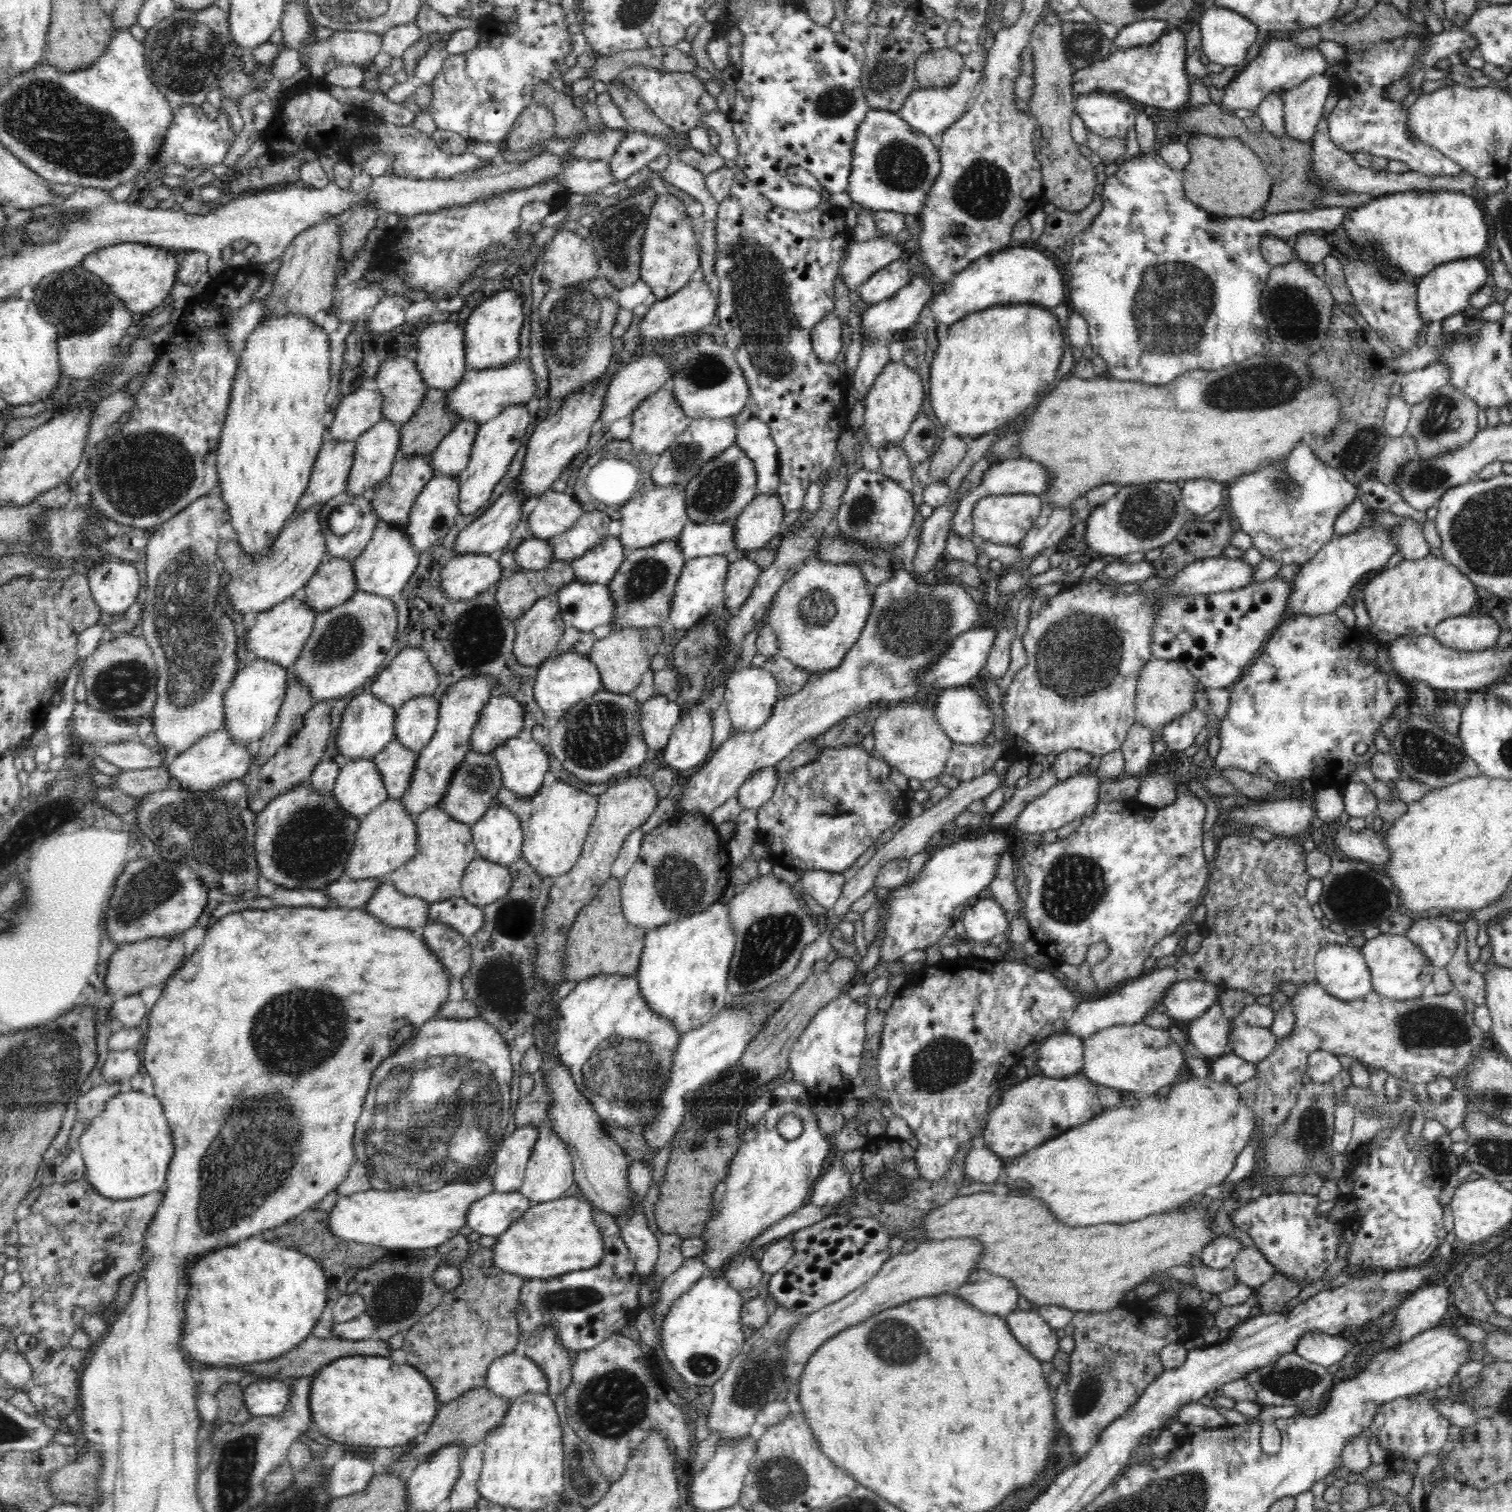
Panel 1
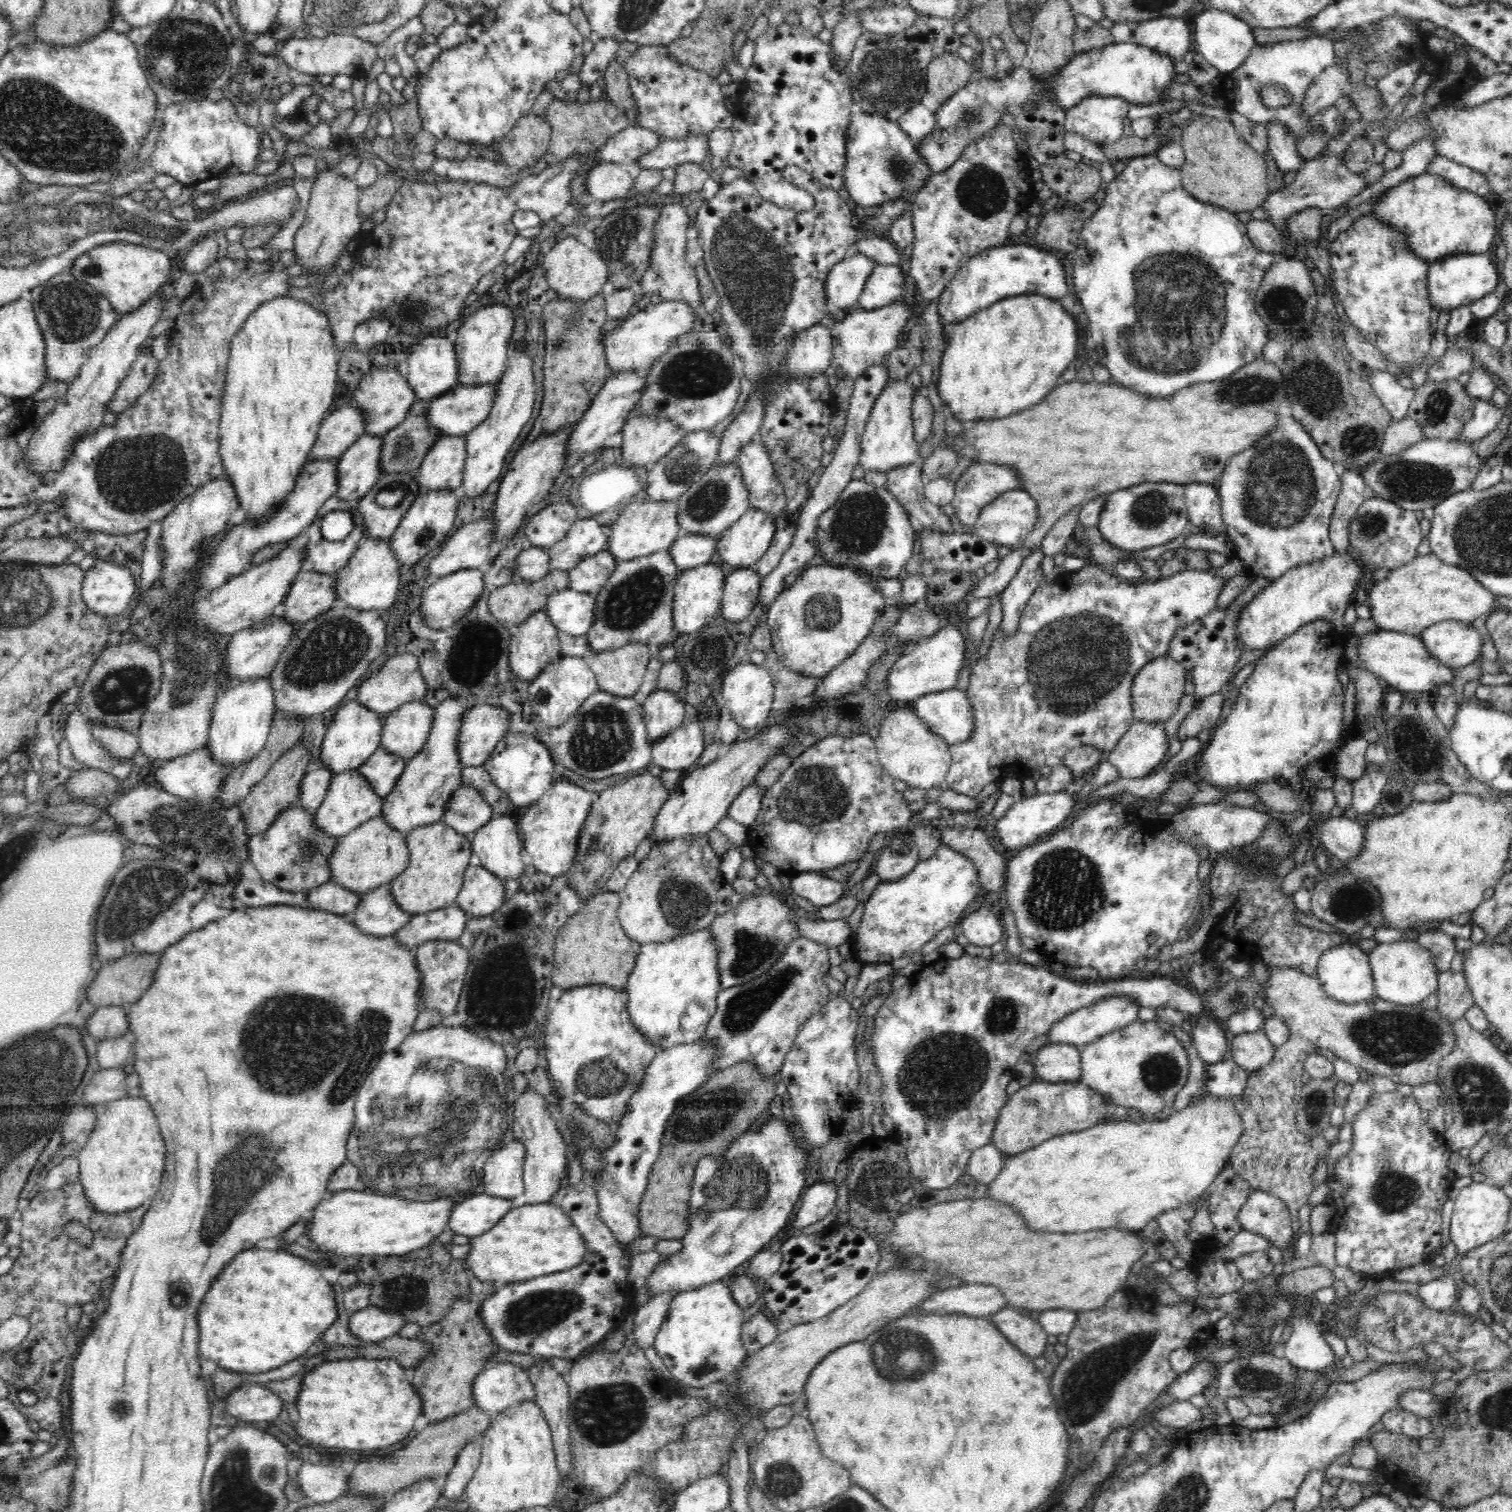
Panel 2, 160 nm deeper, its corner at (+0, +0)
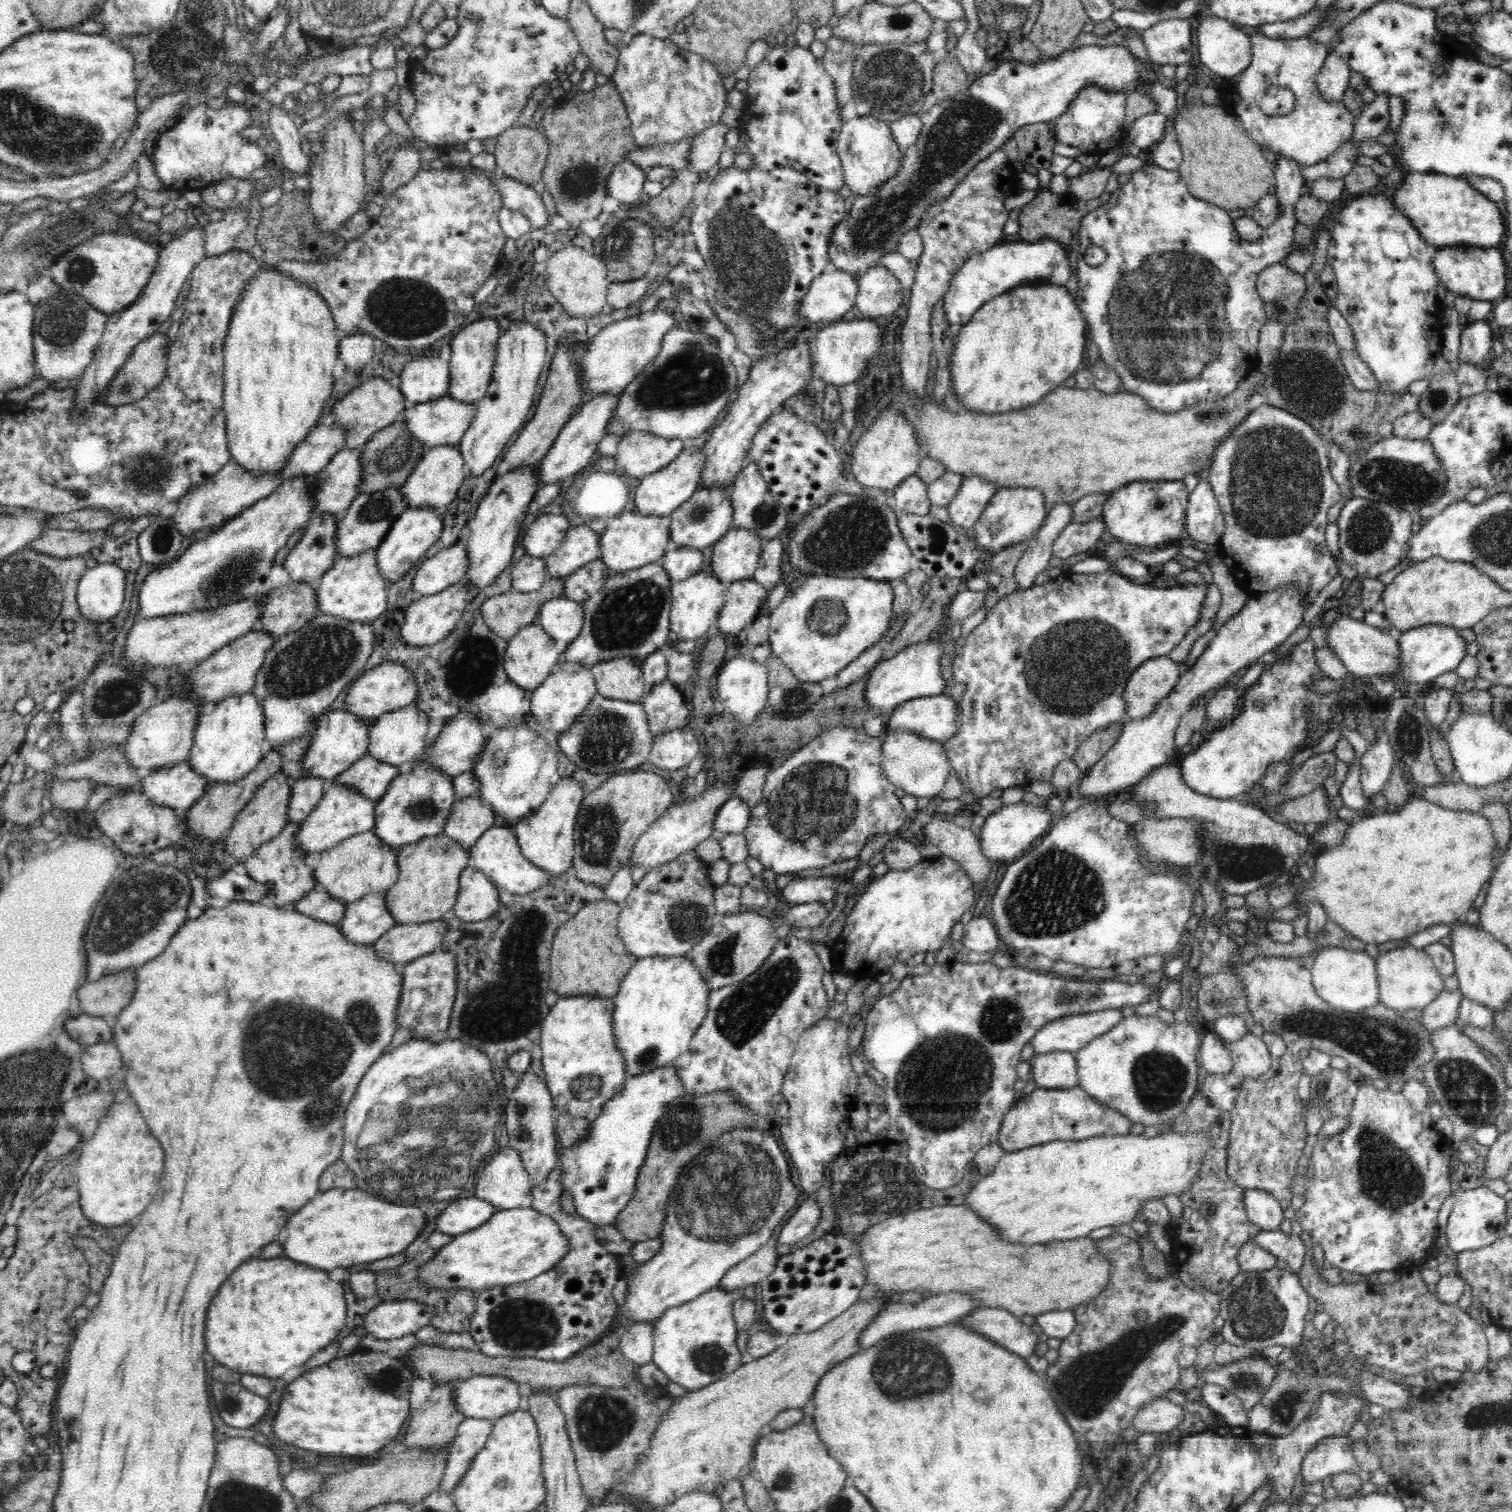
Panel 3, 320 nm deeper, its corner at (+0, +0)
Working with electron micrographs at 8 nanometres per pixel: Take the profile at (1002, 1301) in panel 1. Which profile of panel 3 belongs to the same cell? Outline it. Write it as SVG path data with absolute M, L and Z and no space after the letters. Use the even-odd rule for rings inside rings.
M955 1291L950 1292L950 1294L942 1294L942 1296L932 1296L932 1298L922 1300L922 1302L918 1302L917 1304L900 1304L897 1300L894 1304L888 1304L878 1314L878 1318L874 1318L872 1324L862 1332L862 1337L858 1339L858 1349L860 1350L858 1350L857 1354L860 1355L866 1350L873 1348L875 1344L878 1344L880 1340L884 1340L886 1337L899 1334L900 1332L932 1329L949 1323L955 1323L979 1308L982 1307L974 1299L970 1298L970 1296L958 1294Z

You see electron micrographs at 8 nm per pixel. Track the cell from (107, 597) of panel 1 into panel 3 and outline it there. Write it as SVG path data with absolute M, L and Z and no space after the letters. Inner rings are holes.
M98 563L79 580L76 601L81 615L100 623L116 616L124 604L126 573L117 564Z

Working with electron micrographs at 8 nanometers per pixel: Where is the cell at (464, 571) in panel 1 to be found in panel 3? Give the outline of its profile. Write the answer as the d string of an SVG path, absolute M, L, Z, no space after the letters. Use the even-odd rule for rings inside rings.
M462 578L460 582L456 582L450 588L444 588L442 592L430 594L430 596L422 596L410 603L406 616L404 616L404 624L400 626L400 636L408 646L420 648L426 644L434 644L444 640L454 625L464 616L468 604L466 604L466 596L470 590L467 580Z

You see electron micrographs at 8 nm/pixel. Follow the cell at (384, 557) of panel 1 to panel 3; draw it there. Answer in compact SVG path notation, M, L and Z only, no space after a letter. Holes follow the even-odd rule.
M374 548L358 556L336 557L315 587L318 614L338 616L350 622L370 622L386 610L388 584L379 576Z

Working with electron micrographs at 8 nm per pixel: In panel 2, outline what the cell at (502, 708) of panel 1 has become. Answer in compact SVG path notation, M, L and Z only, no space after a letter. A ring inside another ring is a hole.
M478 704L463 716L457 740L457 753L462 767L483 765L499 740L508 734L509 712L491 704Z

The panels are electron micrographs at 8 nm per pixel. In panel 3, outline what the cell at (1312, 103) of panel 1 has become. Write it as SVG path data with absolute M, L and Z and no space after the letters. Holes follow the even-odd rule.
M1331 50L1317 74L1317 87L1326 101L1341 101L1350 89L1348 79L1351 68L1339 54Z

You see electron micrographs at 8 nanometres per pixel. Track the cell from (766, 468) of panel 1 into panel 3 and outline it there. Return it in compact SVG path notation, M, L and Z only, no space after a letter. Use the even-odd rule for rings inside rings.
M754 463L746 464L743 470L737 475L736 480L730 486L728 497L733 504L733 519L731 527L753 530L761 540L761 547L772 538L786 533L793 521L787 514L787 510L770 494L762 475L758 473Z

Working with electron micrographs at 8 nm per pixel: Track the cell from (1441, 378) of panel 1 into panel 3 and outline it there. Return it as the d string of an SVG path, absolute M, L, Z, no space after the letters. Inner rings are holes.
M1490 319L1467 324L1462 331L1459 358L1460 363L1483 365L1493 357L1493 343L1496 327Z

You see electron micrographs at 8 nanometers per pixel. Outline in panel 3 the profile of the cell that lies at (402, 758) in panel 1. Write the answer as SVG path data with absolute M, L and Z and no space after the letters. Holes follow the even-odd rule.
M366 755L328 783L345 784L366 798L377 800L385 794L392 780L403 770L401 766L394 766Z

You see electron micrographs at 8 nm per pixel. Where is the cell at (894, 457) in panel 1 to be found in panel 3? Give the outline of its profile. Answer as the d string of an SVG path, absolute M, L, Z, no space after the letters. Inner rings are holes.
M914 474L894 488L892 505L898 512L926 516L932 505L927 490L928 485Z

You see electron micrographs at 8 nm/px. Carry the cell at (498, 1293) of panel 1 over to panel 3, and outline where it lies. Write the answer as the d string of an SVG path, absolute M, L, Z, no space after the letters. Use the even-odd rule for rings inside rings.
M457 1382L440 1384L431 1392L427 1401L419 1409L412 1411L412 1418L409 1418L408 1433L404 1436L404 1448L423 1448L423 1450L438 1450L448 1446L457 1436L458 1426L466 1419L463 1412L457 1410L453 1392Z

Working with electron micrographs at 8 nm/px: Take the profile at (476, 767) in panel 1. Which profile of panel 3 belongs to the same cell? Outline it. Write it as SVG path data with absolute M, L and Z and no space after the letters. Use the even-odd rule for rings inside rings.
M466 796L453 805L444 834L472 852L482 834L495 826L496 818L492 807L480 797Z

